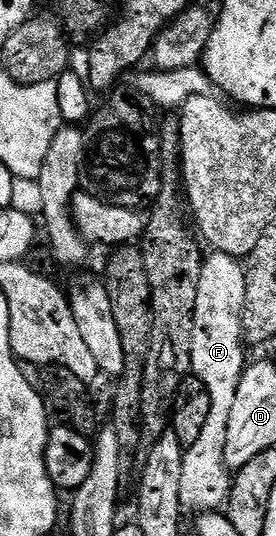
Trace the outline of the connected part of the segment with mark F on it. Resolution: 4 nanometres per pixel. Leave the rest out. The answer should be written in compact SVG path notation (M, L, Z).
M209 252L204 258L202 279L198 279L198 303L194 307L194 343L192 373L210 395L210 415L198 443L187 446L182 463L181 510L193 509L199 515L216 511L228 500L233 478L224 462L226 431L230 427L230 411L238 399L240 380L244 378L244 304L248 274L239 260L225 253Z

